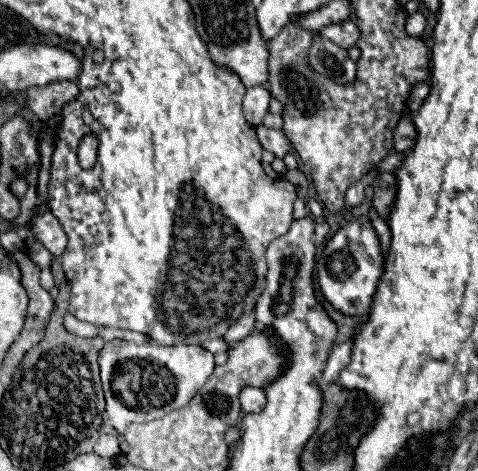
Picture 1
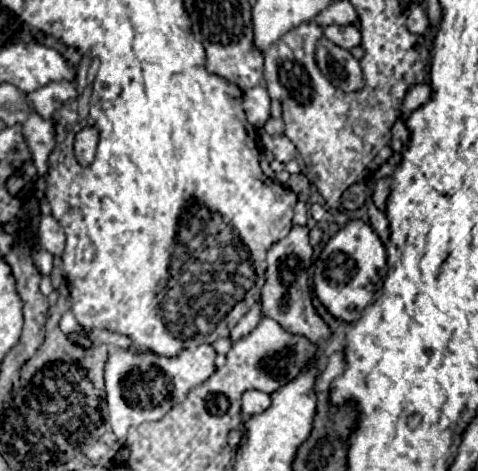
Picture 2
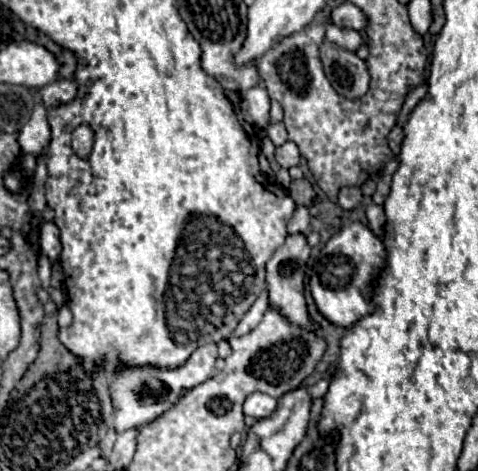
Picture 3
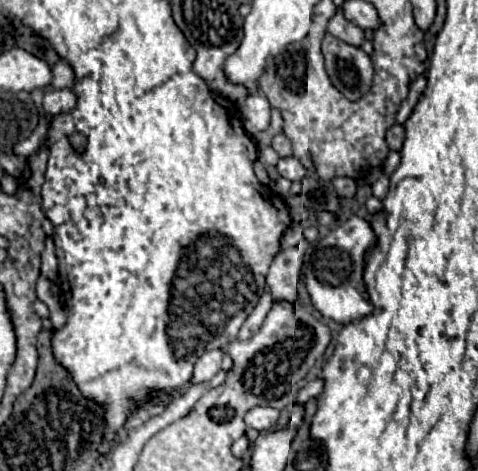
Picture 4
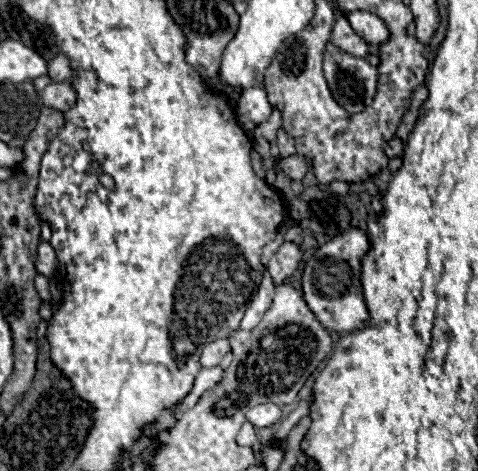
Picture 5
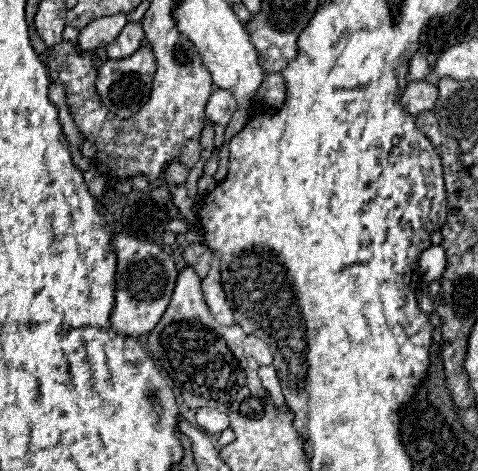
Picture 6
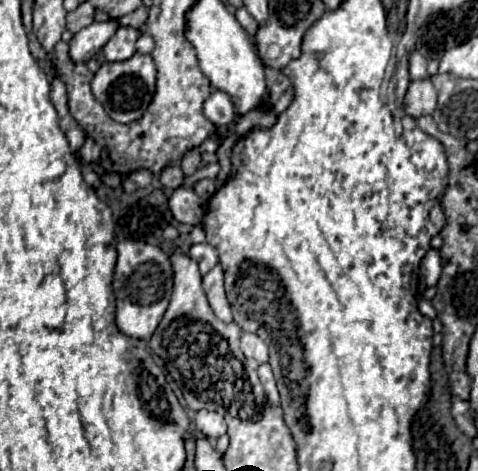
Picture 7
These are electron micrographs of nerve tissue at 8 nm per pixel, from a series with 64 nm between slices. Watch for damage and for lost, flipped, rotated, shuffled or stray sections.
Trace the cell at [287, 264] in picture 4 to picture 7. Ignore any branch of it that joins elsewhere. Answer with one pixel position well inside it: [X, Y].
[206, 258]

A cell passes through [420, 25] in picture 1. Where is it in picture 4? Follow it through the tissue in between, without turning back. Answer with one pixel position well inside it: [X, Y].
[425, 5]

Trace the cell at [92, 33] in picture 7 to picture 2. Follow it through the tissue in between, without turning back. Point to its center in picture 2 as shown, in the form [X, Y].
[341, 13]

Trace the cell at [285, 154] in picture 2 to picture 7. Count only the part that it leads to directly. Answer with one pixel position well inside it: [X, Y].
[171, 176]

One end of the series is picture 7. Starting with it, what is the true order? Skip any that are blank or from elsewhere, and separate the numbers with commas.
7, 6, 5, 4, 3, 2, 1

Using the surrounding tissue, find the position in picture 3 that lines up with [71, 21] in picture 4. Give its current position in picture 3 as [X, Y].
[71, 13]

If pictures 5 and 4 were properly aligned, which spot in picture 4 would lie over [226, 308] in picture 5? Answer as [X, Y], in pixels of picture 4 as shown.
[226, 316]

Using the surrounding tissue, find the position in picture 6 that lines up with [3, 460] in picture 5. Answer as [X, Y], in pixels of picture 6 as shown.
[474, 460]

